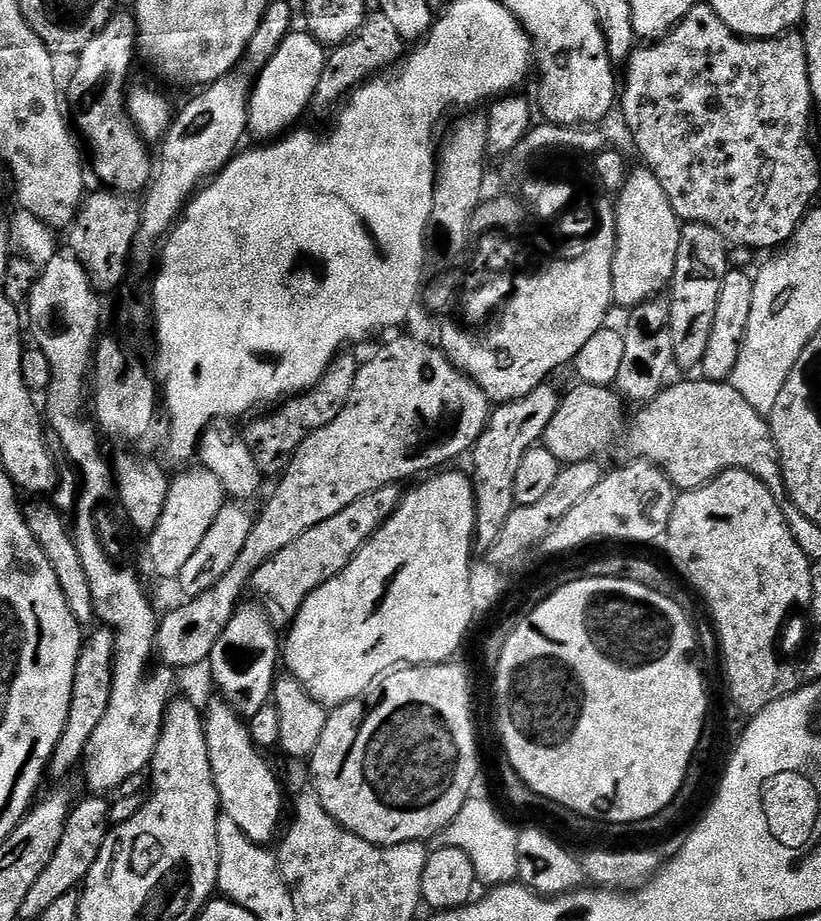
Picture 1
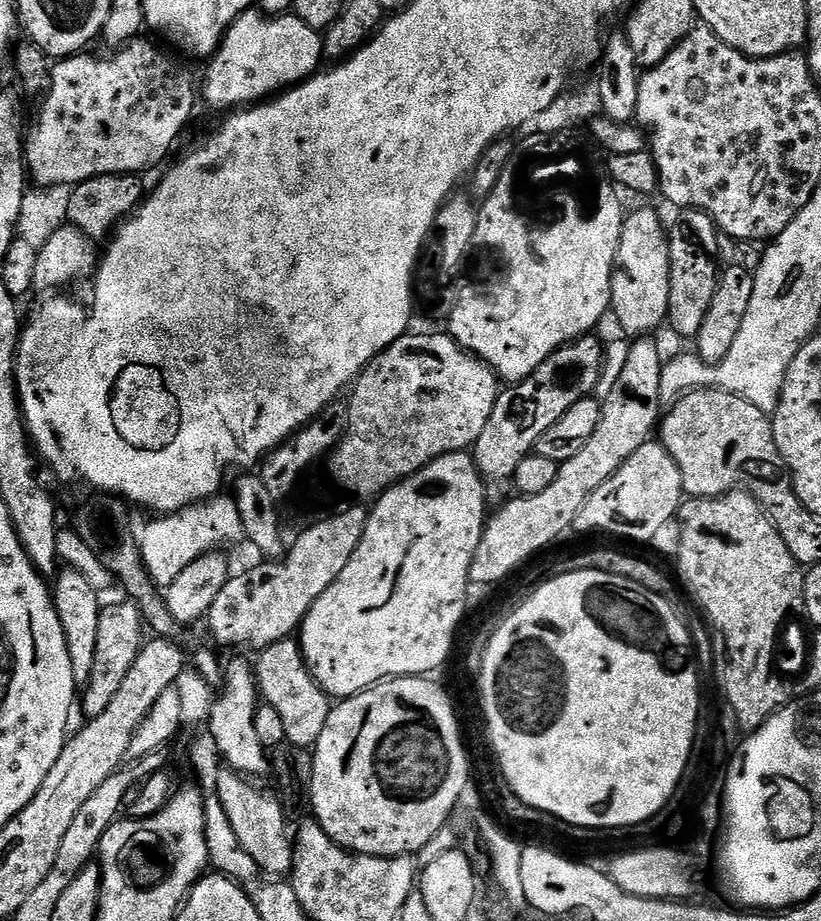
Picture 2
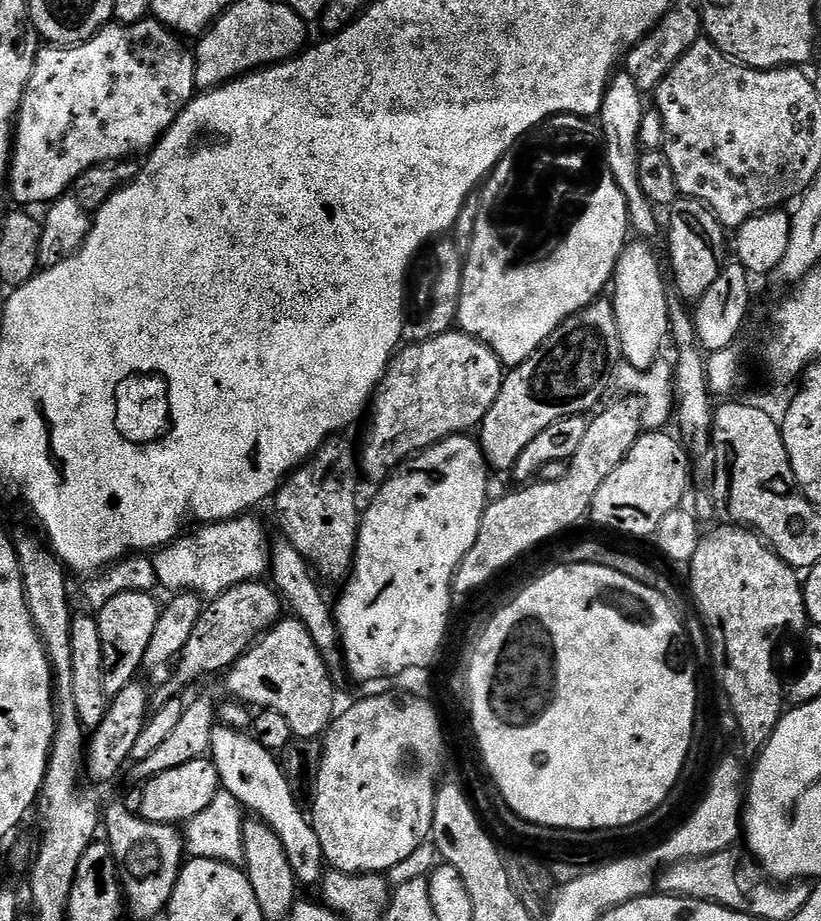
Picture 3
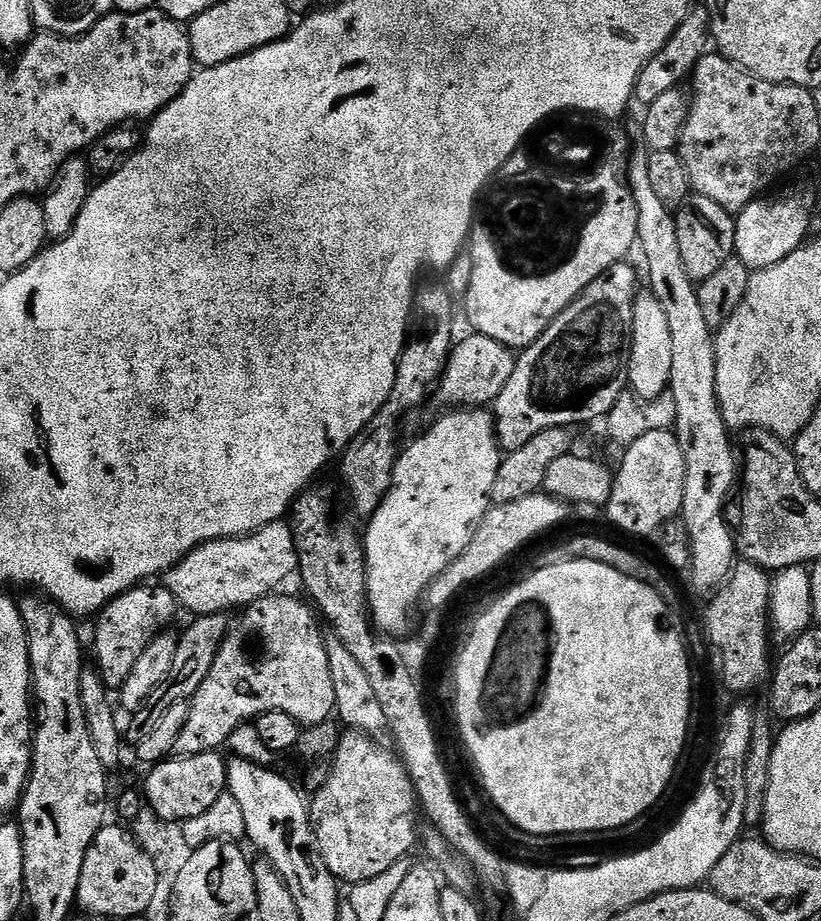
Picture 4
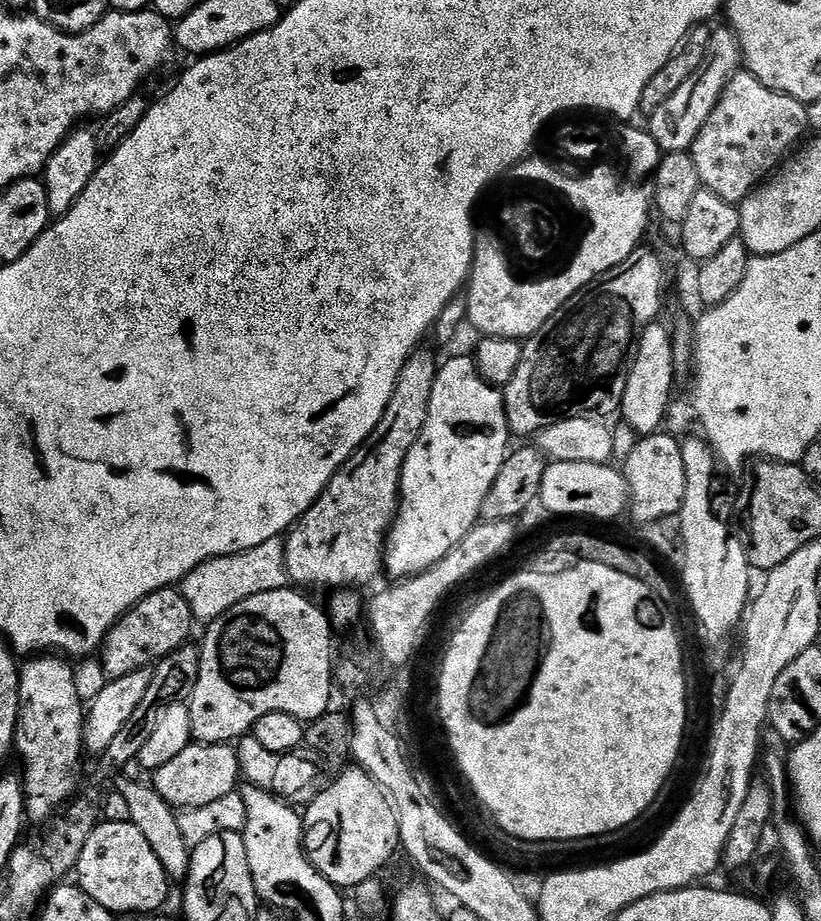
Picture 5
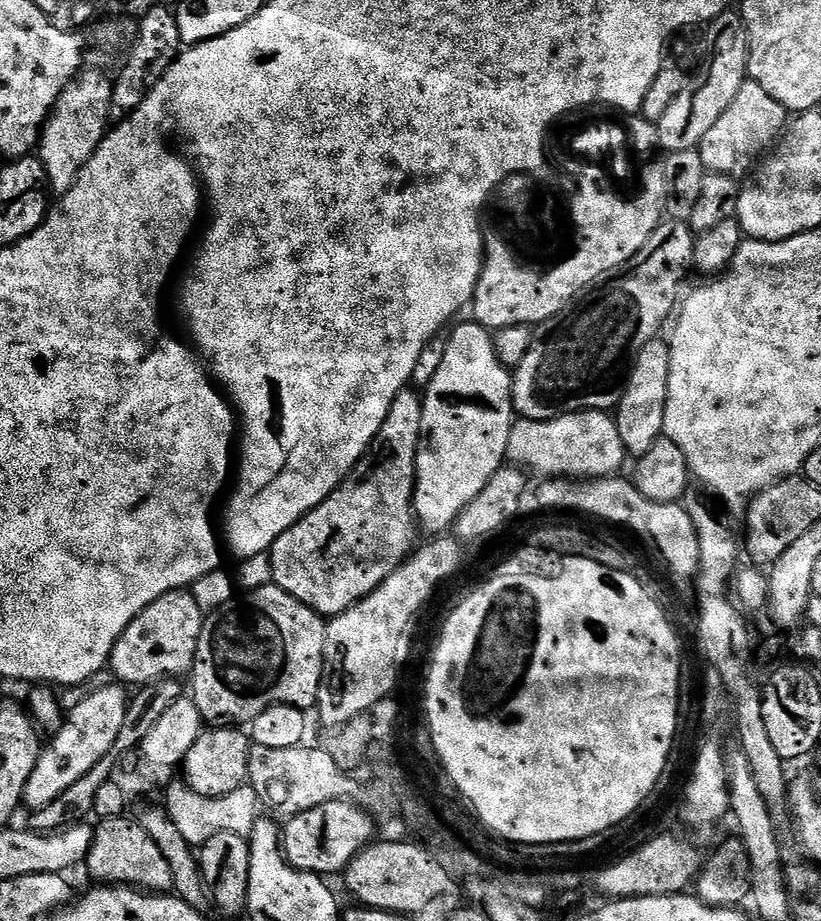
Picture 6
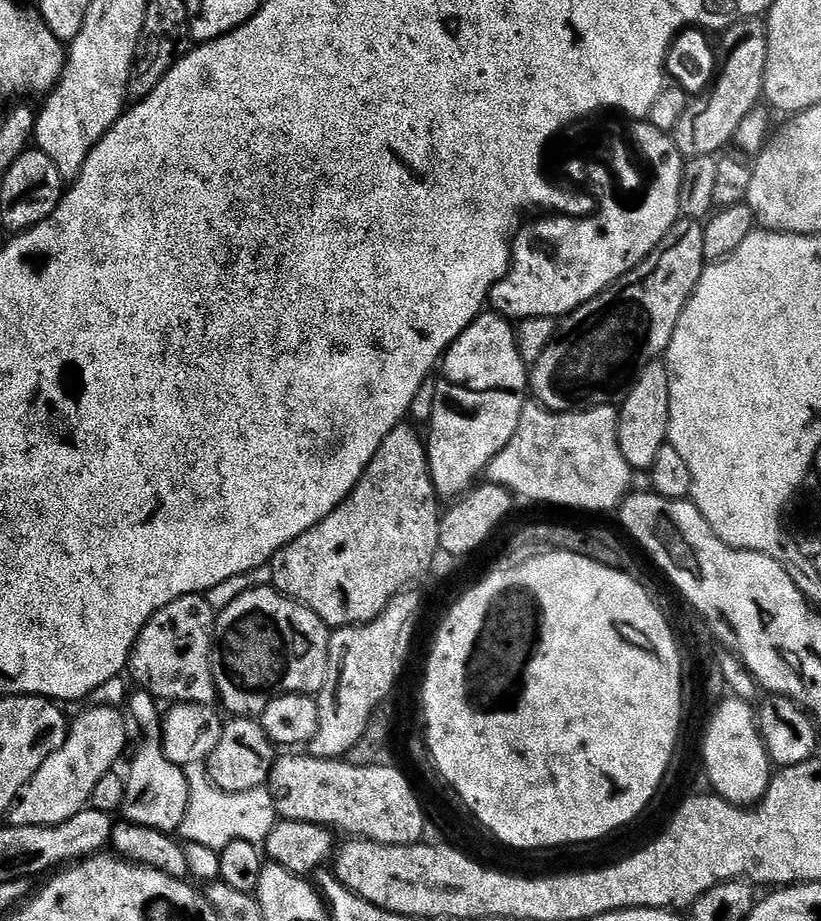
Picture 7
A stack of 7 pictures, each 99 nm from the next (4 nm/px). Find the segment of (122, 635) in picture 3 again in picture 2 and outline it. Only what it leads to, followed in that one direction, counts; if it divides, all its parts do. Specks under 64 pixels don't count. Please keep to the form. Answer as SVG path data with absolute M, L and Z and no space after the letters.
M133 602L126 604L105 603L98 618L98 644L94 646L94 670L90 670L88 683L82 688L85 717L96 718L113 701L114 694L121 689L122 680L134 665L140 649L146 643L146 625L140 608Z

